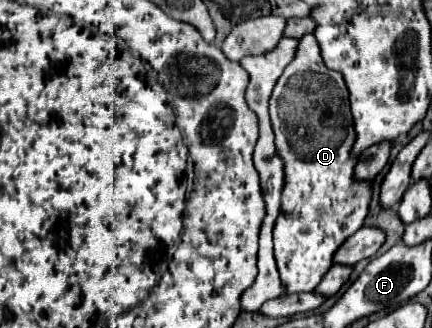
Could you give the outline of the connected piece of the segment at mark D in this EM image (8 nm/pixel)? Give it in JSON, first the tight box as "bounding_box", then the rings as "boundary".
{"bounding_box":[269,35,373,293],"boundary":[[[313,35],[301,37],[297,57],[293,59],[293,65],[289,65],[289,69],[285,69],[285,73],[279,77],[269,101],[277,153],[285,161],[283,205],[273,229],[273,243],[275,261],[287,293],[315,291],[323,275],[333,267],[337,249],[345,243],[345,239],[349,239],[357,229],[365,225],[365,219],[369,215],[373,181],[355,179],[355,165],[359,157],[351,151],[357,133],[353,129],[353,121],[349,119],[349,115],[345,115],[345,93],[347,85],[343,75],[325,67],[325,61],[321,61],[321,47],[317,39]]]}

